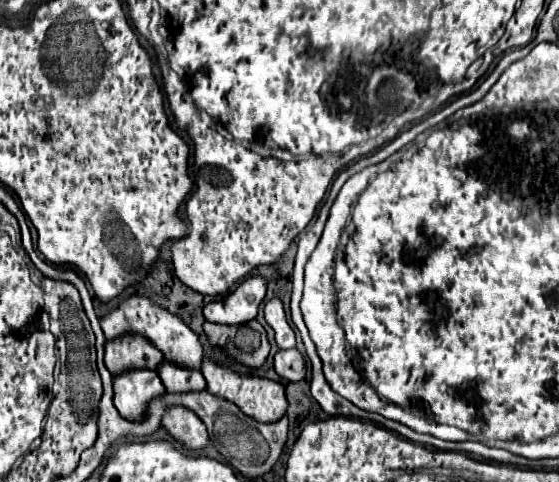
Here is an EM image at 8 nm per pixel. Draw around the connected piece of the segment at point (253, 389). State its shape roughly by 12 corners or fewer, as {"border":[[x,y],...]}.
{"border":[[203,360],[209,394],[257,422],[287,412],[285,388]]}

